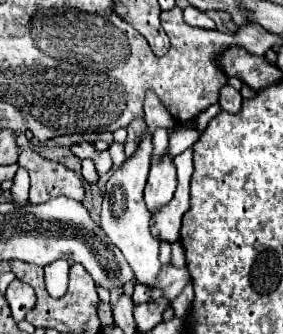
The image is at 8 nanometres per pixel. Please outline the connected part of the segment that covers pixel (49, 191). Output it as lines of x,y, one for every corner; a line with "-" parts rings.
25,149
19,155
19,165
25,167
31,175
31,191
29,191
31,203
43,203
49,197
57,195
65,195
75,201
85,199
83,181
61,163
43,159
35,151

